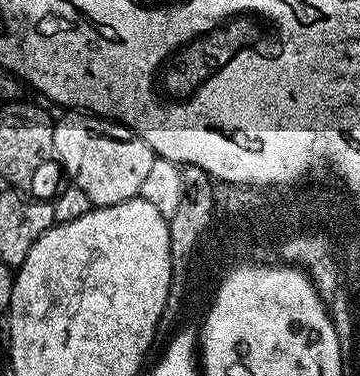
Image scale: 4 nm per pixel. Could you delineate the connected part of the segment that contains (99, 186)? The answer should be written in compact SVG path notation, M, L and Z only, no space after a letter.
M82 111L72 112L55 121L53 143L54 156L59 157L67 172L67 181L81 187L89 195L92 206L116 205L139 196L141 183L155 162L155 152L127 125L109 121L106 117L88 115Z

